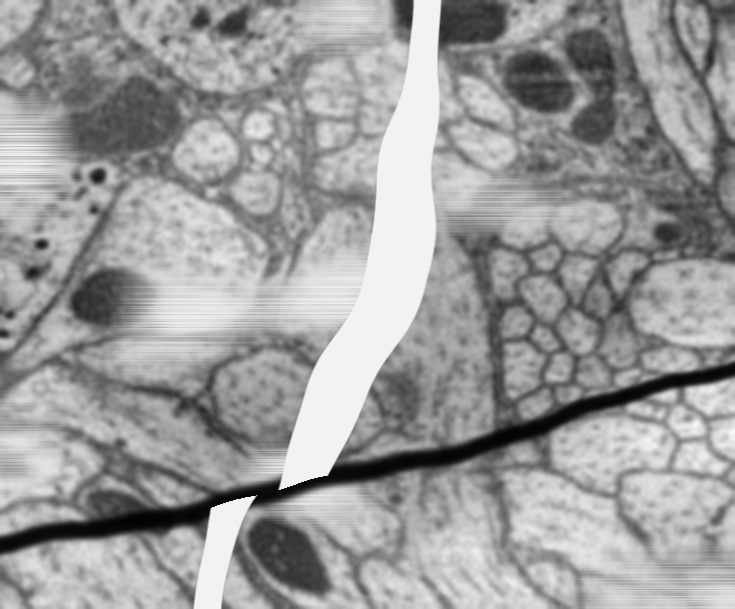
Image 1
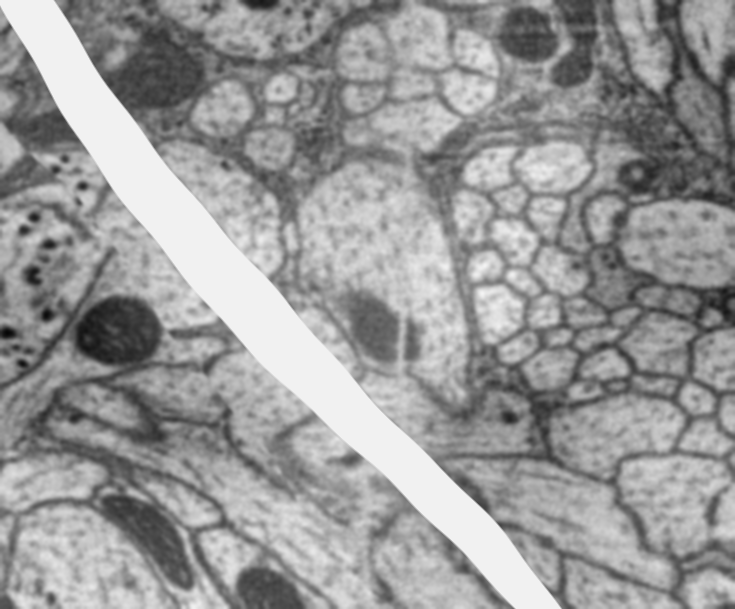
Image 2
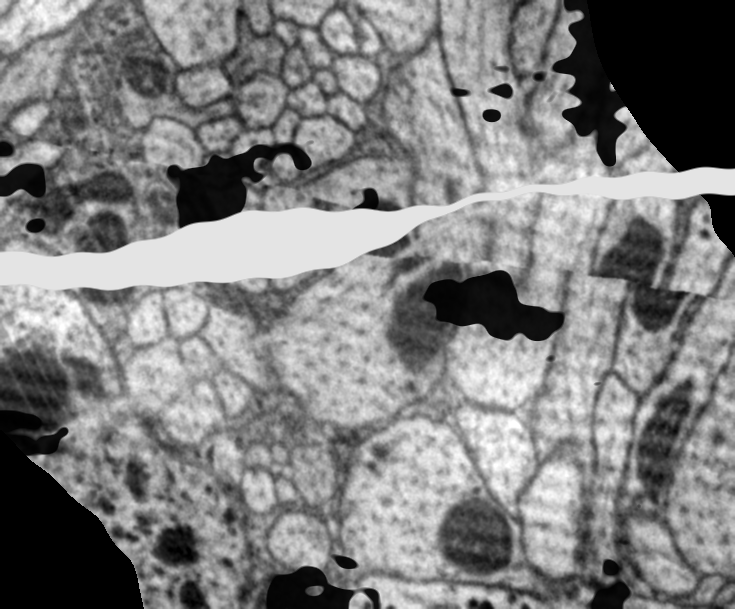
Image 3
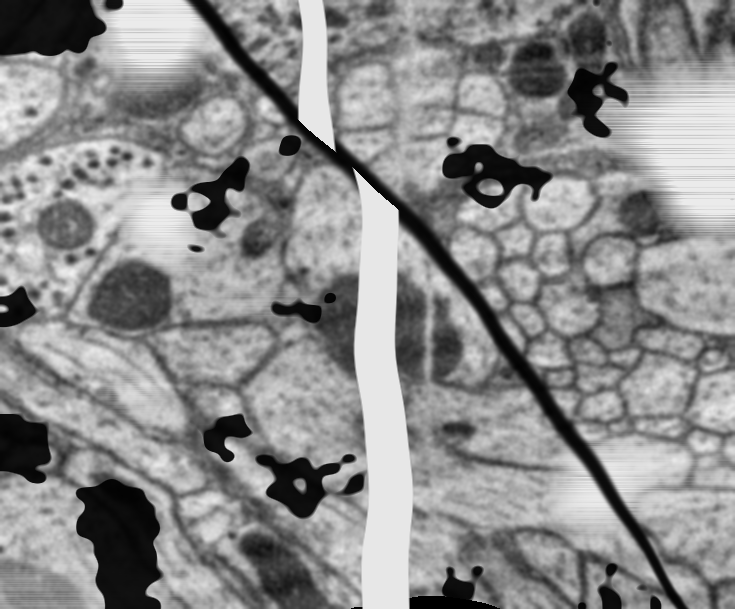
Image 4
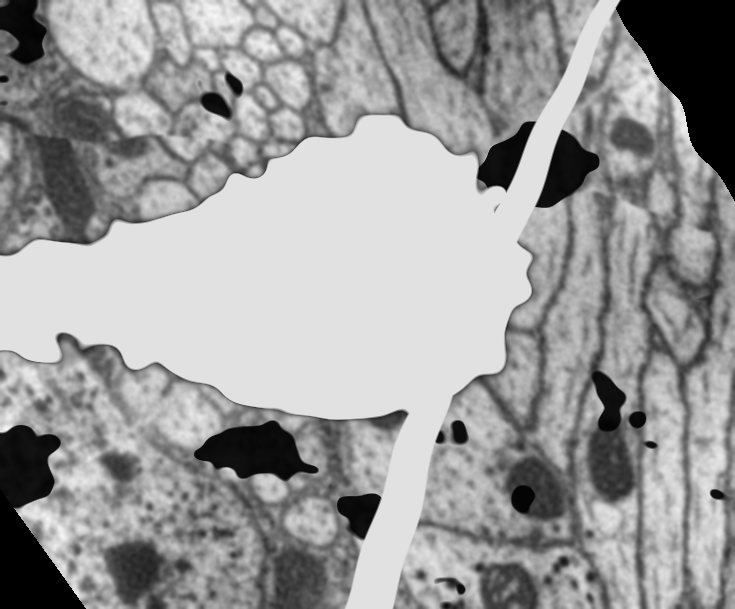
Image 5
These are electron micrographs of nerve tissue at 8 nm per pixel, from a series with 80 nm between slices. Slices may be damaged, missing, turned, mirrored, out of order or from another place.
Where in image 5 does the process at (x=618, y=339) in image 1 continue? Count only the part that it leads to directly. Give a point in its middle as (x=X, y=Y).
(x=172, y=83)

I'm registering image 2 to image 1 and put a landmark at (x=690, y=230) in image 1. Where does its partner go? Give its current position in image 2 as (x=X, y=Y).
(x=658, y=170)

